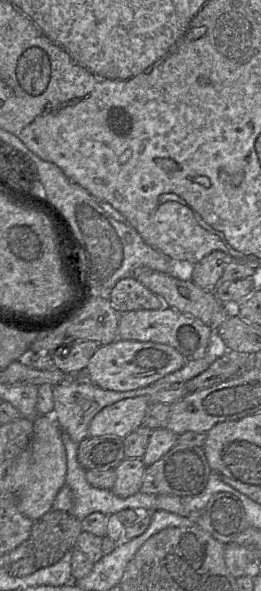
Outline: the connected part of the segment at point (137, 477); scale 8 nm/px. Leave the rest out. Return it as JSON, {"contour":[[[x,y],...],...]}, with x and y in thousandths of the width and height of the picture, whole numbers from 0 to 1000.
{"contour":[[[475,777],[444,792],[444,814],[425,831],[460,843],[487,843],[536,831],[563,788],[544,777]]]}

